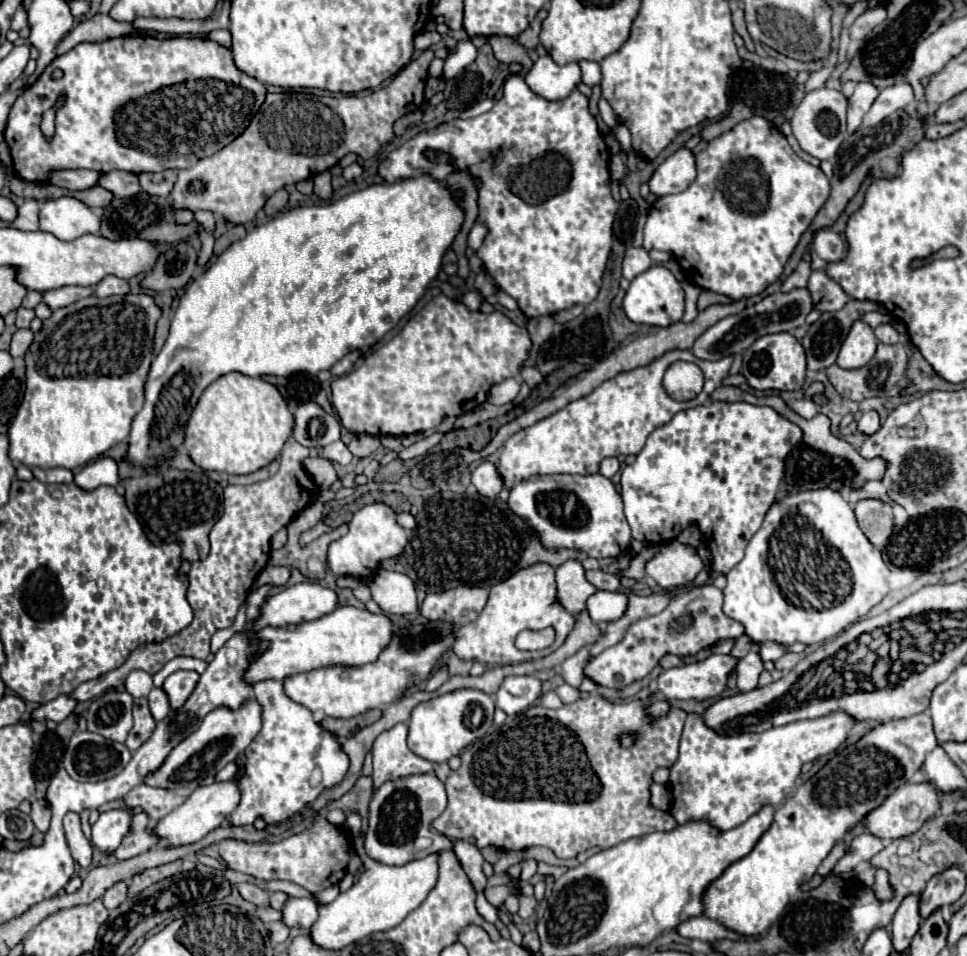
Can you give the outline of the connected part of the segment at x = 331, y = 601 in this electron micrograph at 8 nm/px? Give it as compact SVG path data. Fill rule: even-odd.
M297 583L285 587L285 591L273 595L263 605L263 617L257 621L249 637L265 627L285 627L287 623L315 621L339 607L339 597L333 589L327 589L319 583Z

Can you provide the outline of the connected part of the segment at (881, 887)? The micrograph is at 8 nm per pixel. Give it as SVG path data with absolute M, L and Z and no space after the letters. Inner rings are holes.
M877 869L875 873L875 879L877 879L877 887L875 887L875 897L885 901L885 899L891 899L893 897L893 891L889 889L889 877L887 877L887 871L883 869Z

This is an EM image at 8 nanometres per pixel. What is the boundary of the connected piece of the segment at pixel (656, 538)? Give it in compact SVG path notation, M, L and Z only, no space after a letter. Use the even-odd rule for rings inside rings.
M713 401L679 411L669 423L649 435L637 459L621 471L621 499L631 537L641 543L663 545L695 521L713 553L713 569L729 573L741 561L749 539L757 533L765 513L775 503L775 493L785 471L785 459L793 445L801 441L801 435L803 433L795 423L787 421L771 407Z

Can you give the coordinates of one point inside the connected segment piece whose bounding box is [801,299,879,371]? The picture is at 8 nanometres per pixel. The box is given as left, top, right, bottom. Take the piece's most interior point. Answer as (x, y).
(821, 343)

